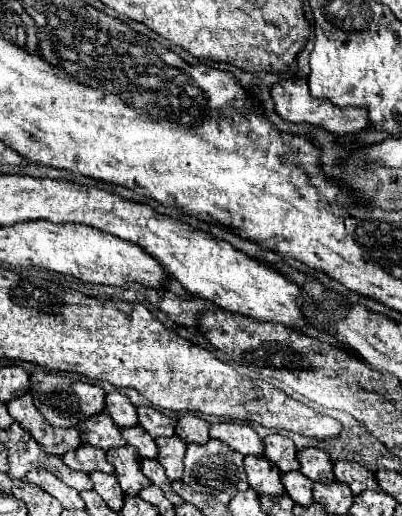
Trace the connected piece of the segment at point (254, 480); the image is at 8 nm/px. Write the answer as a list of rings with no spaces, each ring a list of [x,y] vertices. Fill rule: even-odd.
[[[245,456],[245,472],[249,486],[259,494],[285,494],[281,484],[281,470],[265,456]]]

